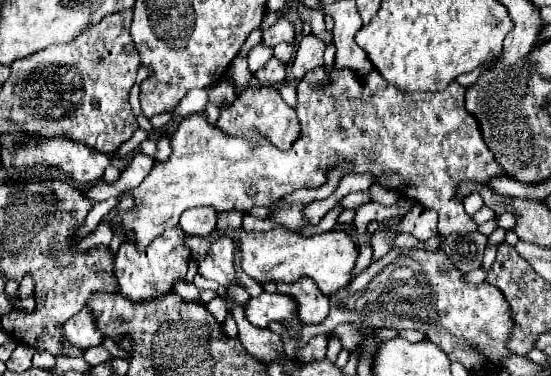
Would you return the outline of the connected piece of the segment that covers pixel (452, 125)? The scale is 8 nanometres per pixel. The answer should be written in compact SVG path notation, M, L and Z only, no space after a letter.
M322 64L322 68L314 68L314 72L308 72L300 82L298 82L298 88L296 88L296 114L298 114L298 120L300 120L300 136L298 140L292 144L290 150L278 150L274 148L270 142L266 142L264 136L258 136L256 134L256 144L250 142L250 138L244 138L244 136L230 136L228 132L222 132L218 126L212 126L204 116L200 114L192 114L188 118L184 118L178 126L178 130L174 132L172 136L172 156L168 158L168 162L154 162L154 168L150 170L150 174L144 178L144 182L132 190L134 198L136 198L136 204L132 210L126 210L126 212L118 212L114 218L112 218L112 226L116 222L122 222L124 224L124 232L128 230L134 230L136 232L136 244L140 248L146 248L154 238L162 236L162 232L166 228L172 228L178 224L178 218L184 210L188 208L196 208L196 206L214 206L218 212L224 212L224 210L242 210L242 212L248 212L250 208L254 206L268 206L276 200L280 200L282 196L294 192L294 190L300 190L300 188L320 188L328 182L328 176L334 172L334 168L338 168L342 162L348 162L350 164L350 170L348 174L364 174L364 172L372 172L372 178L374 178L374 184L380 184L388 190L394 190L398 192L402 198L408 198L408 200L416 200L418 204L426 206L426 208L432 208L438 212L438 220L440 220L440 228L438 232L442 236L450 236L450 234L464 234L464 232L474 232L478 230L478 224L464 212L464 206L462 206L462 200L456 196L456 190L460 186L462 180L474 180L486 188L490 188L490 180L492 178L498 178L498 176L506 176L506 172L502 172L502 166L494 160L494 154L488 150L488 146L484 144L482 140L482 130L480 130L480 124L476 122L476 118L466 110L464 106L464 100L466 100L466 86L458 84L456 80L444 90L444 92L400 92L396 86L390 86L386 84L384 76L372 68L368 76L360 78L360 76L354 76L354 72L350 72L350 68L328 68Z

